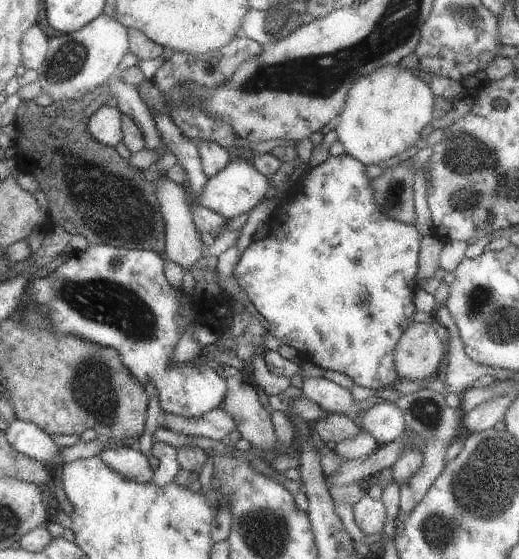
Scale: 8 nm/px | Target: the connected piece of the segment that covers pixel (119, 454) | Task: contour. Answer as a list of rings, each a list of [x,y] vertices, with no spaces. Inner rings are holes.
[[[106,446],[97,454],[98,458],[118,472],[120,476],[136,480],[138,483],[149,483],[154,474],[154,463],[147,462],[147,458],[133,446]]]

